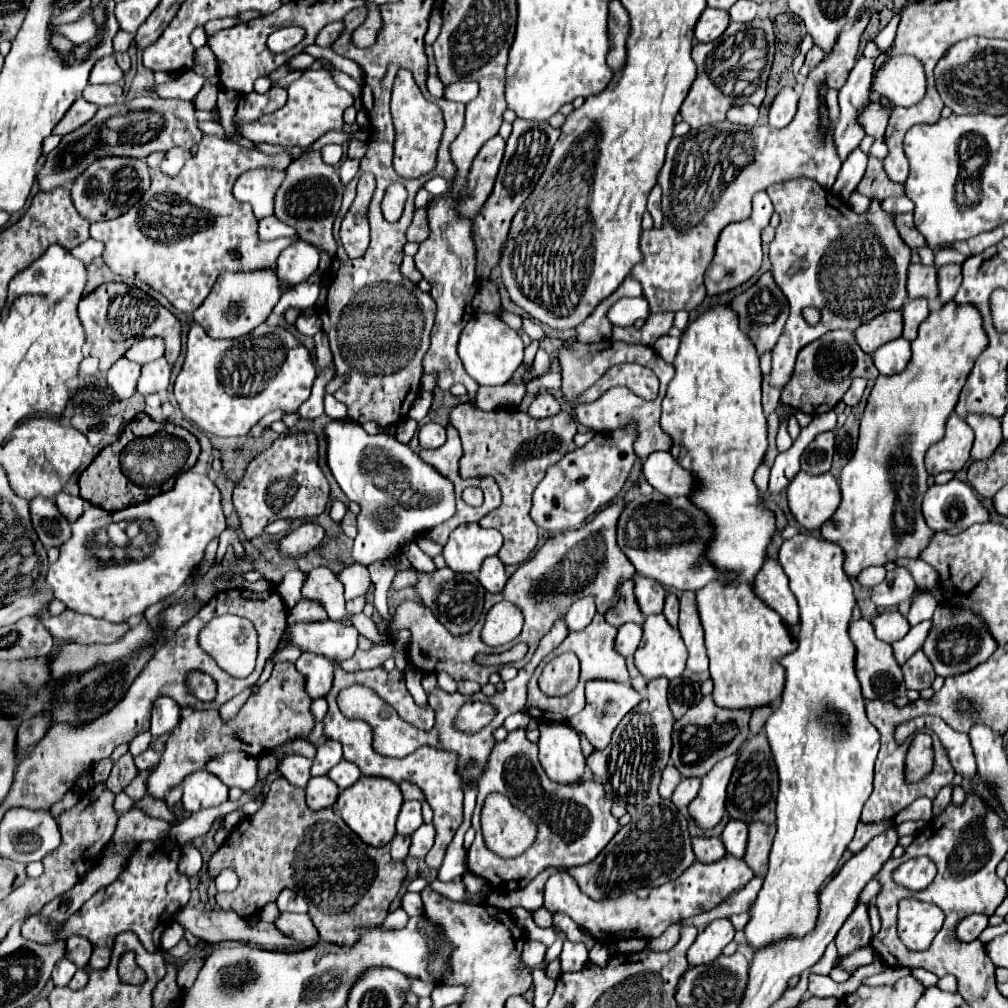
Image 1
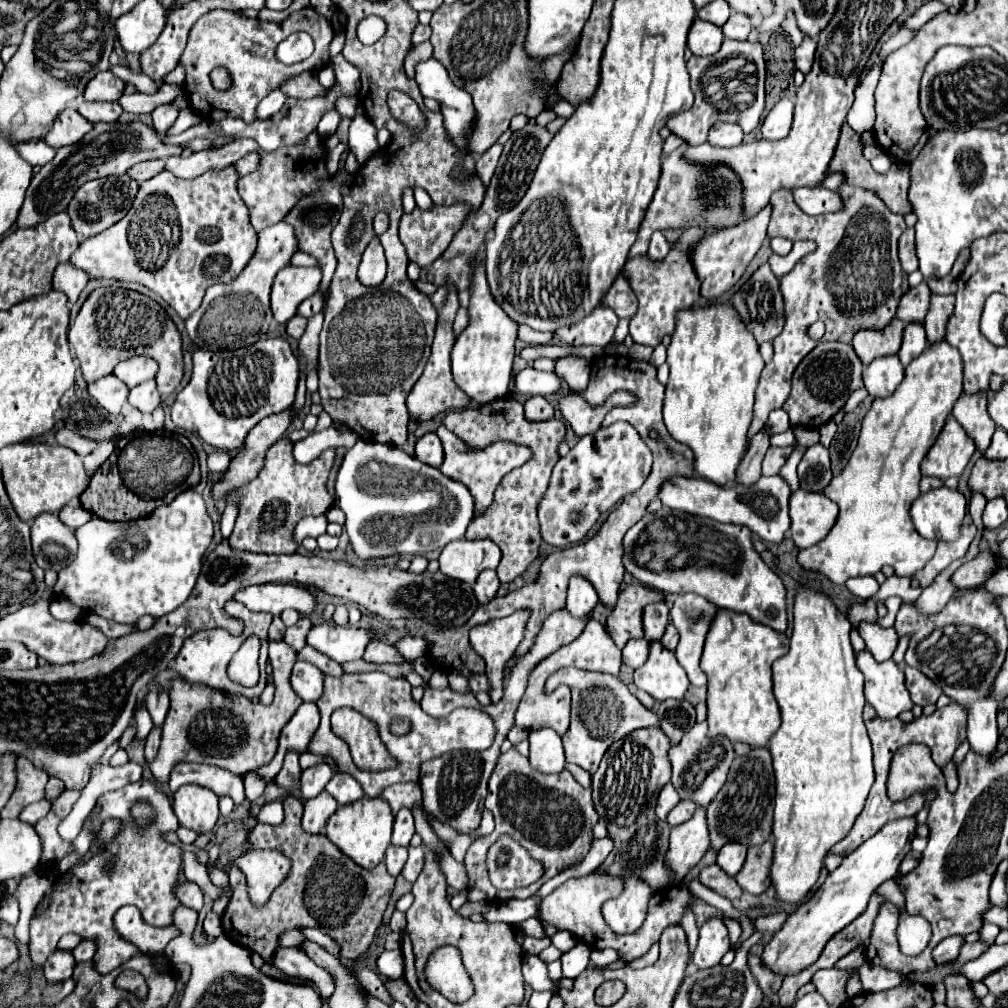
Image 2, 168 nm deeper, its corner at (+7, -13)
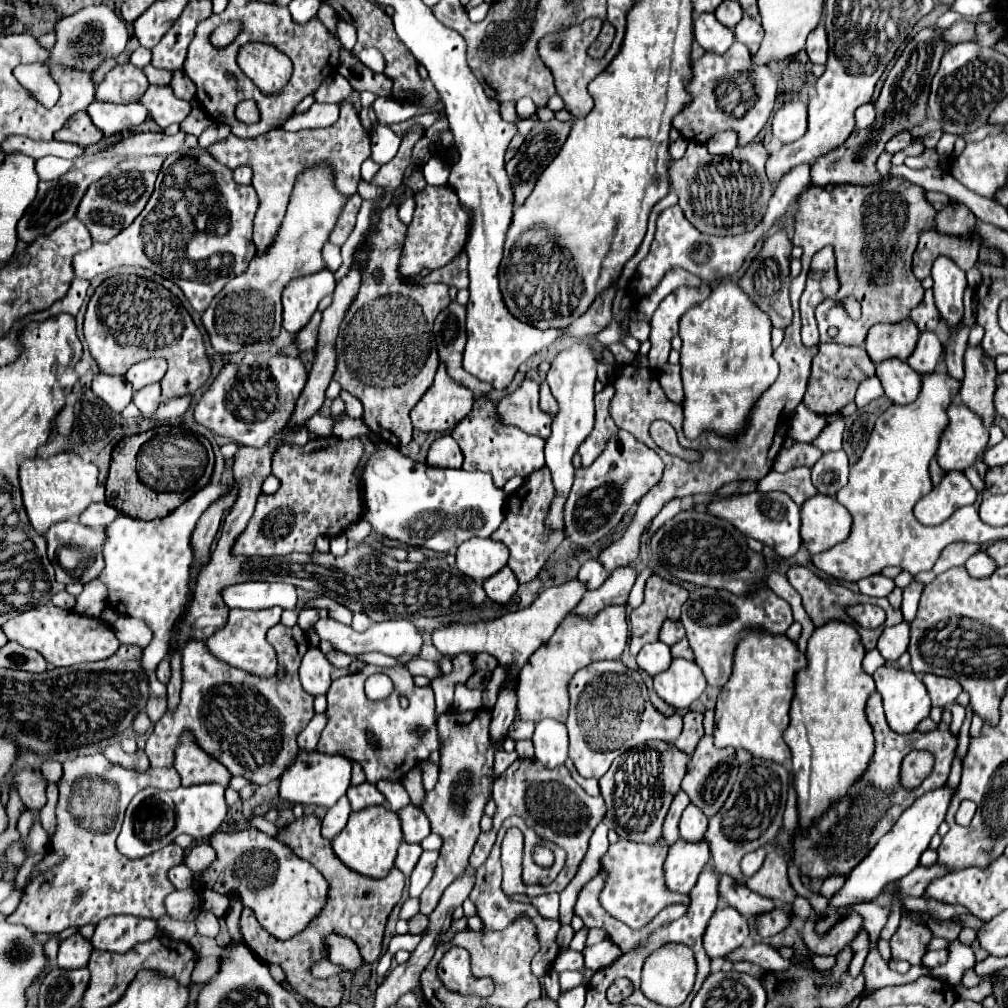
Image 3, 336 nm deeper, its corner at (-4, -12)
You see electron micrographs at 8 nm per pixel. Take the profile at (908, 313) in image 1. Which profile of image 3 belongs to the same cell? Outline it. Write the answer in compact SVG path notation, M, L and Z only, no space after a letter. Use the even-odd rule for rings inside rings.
M923 331L919 335L917 347L911 353L911 357L907 359L907 363L921 375L931 373L931 371L935 371L937 361L941 359L941 355L939 355L941 351L943 351L943 345L941 345L939 337L933 331Z

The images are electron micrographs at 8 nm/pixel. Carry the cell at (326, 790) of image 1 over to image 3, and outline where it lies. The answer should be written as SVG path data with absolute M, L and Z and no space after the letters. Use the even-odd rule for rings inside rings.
M341 797L341 799L327 811L327 815L323 817L321 835L327 837L327 839L333 839L333 837L345 827L349 813L351 813L349 799L347 799L347 797Z

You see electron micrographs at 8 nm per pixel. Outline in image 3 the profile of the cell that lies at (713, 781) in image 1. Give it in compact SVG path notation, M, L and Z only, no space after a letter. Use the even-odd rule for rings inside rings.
M677 839L677 843L669 847L669 855L665 859L667 887L677 893L689 893L703 867L709 863L709 857L711 853L705 839L697 843Z

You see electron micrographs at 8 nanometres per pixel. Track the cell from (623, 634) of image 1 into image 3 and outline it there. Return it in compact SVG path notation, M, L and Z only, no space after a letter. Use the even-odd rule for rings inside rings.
M661 641L647 643L637 655L637 665L649 675L657 675L665 671L669 667L669 647Z

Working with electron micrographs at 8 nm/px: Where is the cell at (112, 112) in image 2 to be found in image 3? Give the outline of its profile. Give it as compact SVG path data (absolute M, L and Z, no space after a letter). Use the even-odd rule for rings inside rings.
M93 101L87 113L93 119L95 127L101 129L105 135L115 135L127 129L135 129L149 115L149 111L141 103L115 105L115 103L101 103L101 101Z

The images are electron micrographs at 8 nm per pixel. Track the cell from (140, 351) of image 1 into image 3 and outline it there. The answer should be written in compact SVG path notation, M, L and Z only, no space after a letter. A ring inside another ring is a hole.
M145 359L145 361L135 363L125 373L125 377L133 385L133 389L137 391L137 389L143 389L145 385L161 381L165 371L167 371L167 361L165 359Z

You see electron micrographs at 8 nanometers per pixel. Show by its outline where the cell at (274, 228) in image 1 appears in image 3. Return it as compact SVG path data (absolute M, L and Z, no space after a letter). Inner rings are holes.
M315 165L299 175L285 219L267 251L263 251L263 255L255 255L247 271L239 277L233 277L201 315L215 351L237 353L255 343L269 343L279 335L281 291L287 281L323 269L321 247L327 243L331 227L335 227L343 199L347 197L335 191L331 185L331 171L327 167Z

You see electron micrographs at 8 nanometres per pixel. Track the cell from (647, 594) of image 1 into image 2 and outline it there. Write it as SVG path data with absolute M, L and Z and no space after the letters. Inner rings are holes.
M664 602L650 604L648 608L644 608L644 638L648 642L658 642L664 636L668 622L668 606Z

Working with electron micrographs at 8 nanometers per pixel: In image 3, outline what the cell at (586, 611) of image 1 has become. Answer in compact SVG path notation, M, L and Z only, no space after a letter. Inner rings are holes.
M589 559L581 565L581 569L577 573L577 581L581 581L587 589L595 589L595 587L603 585L607 575L609 573L603 569L603 565L599 565L595 559Z

